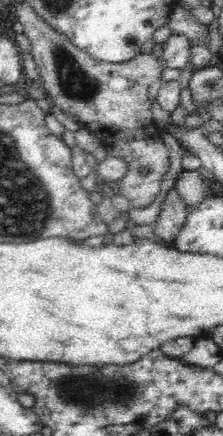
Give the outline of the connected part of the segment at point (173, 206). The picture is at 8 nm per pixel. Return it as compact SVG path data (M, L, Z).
M174 188L168 192L162 203L159 217L151 224L152 231L161 240L175 242L187 219L187 207Z

